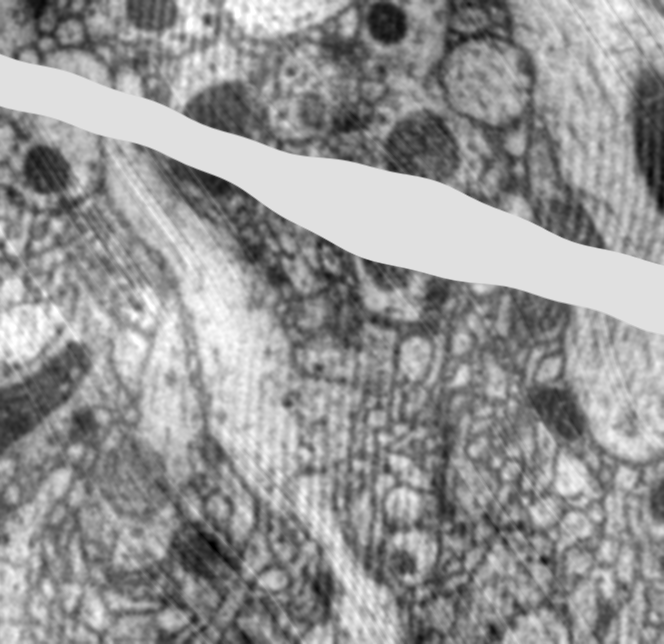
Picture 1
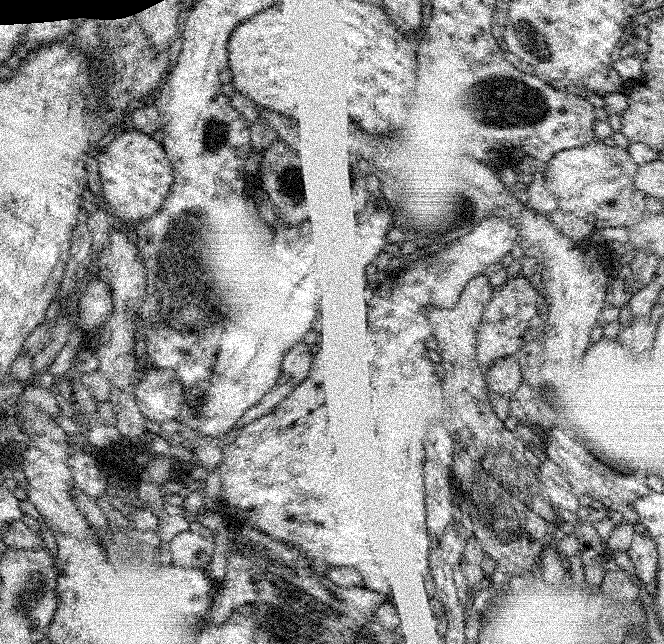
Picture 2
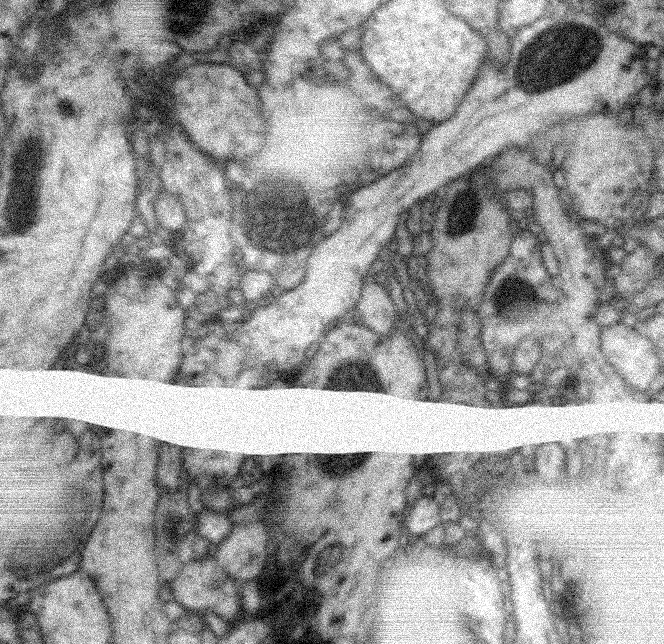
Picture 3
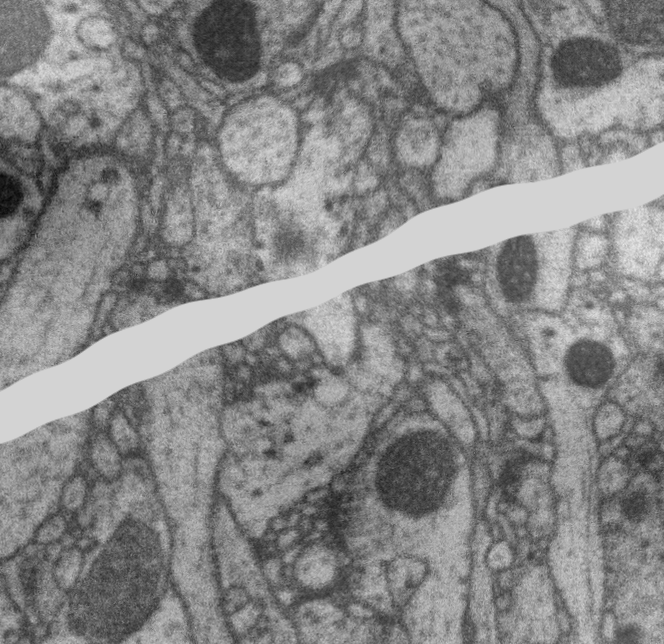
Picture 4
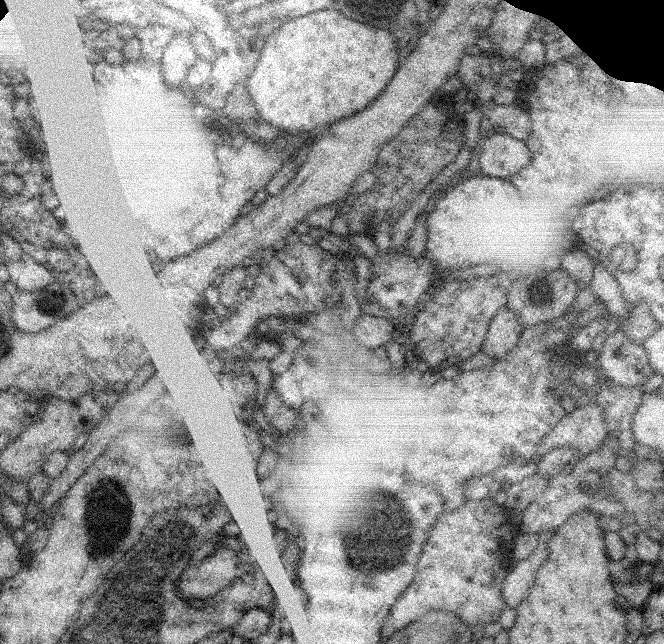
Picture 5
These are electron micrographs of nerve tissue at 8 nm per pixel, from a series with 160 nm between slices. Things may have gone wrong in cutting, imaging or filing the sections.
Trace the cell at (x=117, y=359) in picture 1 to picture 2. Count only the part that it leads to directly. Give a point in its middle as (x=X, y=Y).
(x=504, y=377)

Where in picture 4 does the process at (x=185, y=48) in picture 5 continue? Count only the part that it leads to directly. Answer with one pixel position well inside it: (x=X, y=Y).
(x=592, y=249)

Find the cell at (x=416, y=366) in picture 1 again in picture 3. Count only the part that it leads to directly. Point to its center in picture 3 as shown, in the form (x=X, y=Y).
(x=256, y=284)

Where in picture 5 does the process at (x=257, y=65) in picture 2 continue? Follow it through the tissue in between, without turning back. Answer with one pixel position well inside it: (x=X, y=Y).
(x=312, y=69)

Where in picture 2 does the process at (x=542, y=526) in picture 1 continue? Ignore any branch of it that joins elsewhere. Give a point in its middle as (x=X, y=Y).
(x=19, y=536)

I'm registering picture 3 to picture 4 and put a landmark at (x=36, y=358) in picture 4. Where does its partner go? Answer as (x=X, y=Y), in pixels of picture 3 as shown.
(x=14, y=337)

